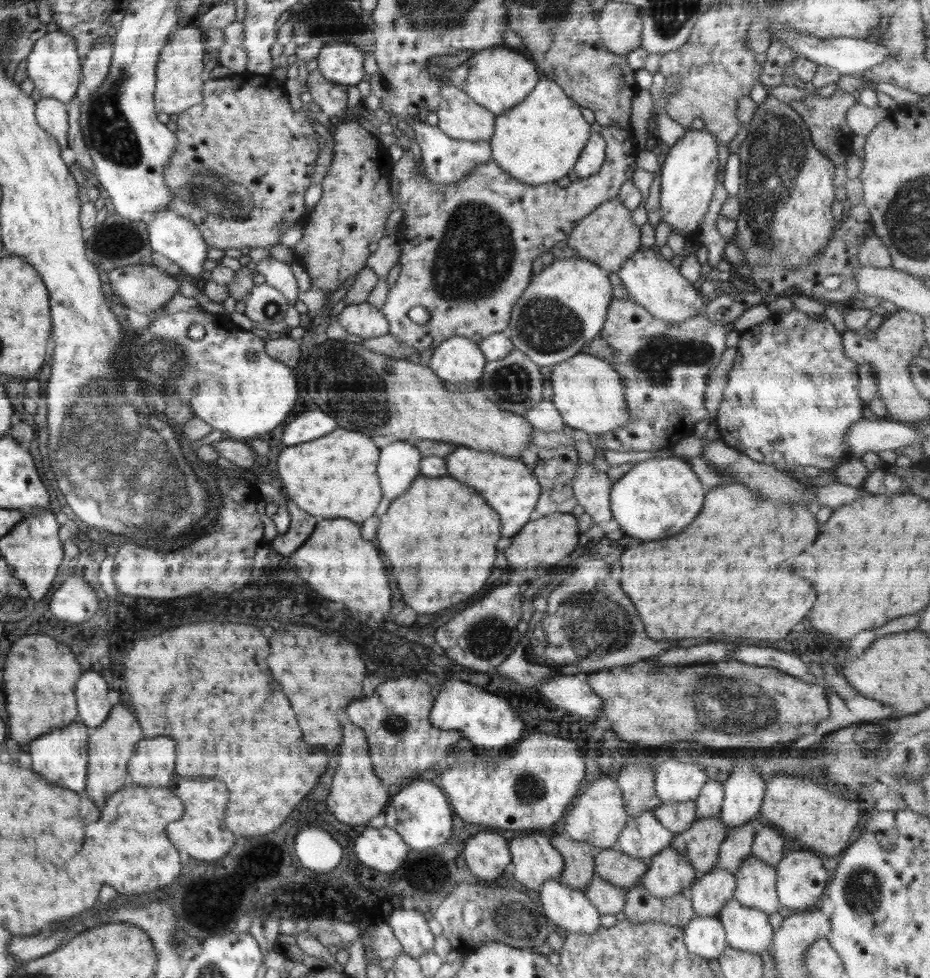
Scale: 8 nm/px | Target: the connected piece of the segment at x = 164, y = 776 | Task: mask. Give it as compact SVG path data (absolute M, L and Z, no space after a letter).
M156 736L148 740L140 740L140 748L136 747L136 756L132 755L132 764L127 766L128 783L134 785L152 785L166 787L174 779L174 740L168 736Z

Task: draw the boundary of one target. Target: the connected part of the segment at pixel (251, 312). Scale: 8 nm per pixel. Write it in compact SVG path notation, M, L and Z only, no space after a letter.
M263 283L256 285L249 293L250 298L245 299L244 311L248 318L252 318L256 322L264 322L264 324L282 322L289 302L280 290Z

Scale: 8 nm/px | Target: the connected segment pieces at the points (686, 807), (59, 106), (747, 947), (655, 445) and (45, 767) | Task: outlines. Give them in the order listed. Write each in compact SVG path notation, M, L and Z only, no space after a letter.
M695 801L661 803L653 810L653 813L660 824L675 834L688 830L692 823L697 820Z
M42 97L36 107L36 120L57 141L60 148L66 148L66 132L68 130L68 112L64 102L54 97Z
M732 898L720 910L718 919L730 947L760 954L772 946L774 937L768 917L762 911L746 908Z
M614 298L608 308L604 326L598 336L607 342L612 350L615 350L616 356L610 360L609 364L616 369L624 381L624 397L632 422L624 428L618 428L618 430L607 432L604 435L597 435L596 440L601 442L605 451L618 452L668 449L680 442L682 438L694 434L696 423L708 422L710 425L713 420L710 420L704 406L704 399L712 368L716 368L720 364L720 358L727 347L726 335L729 332L741 333L755 327L757 324L763 323L770 315L765 302L745 310L734 322L727 325L712 322L704 313L695 314L683 323L672 324L667 320L656 318L630 298Z
M82 722L70 723L67 727L62 727L50 731L47 735L40 735L29 743L30 756L32 756L32 768L40 772L48 782L56 786L70 788L74 792L84 790L88 774L88 731L87 725Z

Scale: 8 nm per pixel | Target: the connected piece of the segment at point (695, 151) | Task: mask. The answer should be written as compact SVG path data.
M688 128L669 149L660 169L660 212L662 222L670 224L682 238L698 237L699 224L707 213L710 201L717 185L717 173L720 167L717 142L713 134L705 128Z

